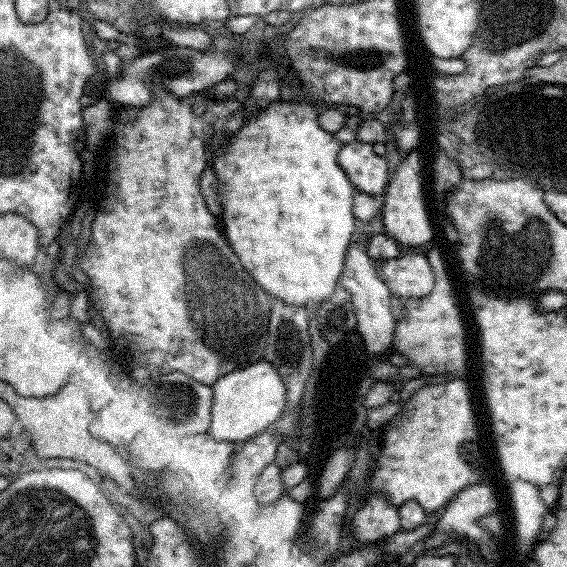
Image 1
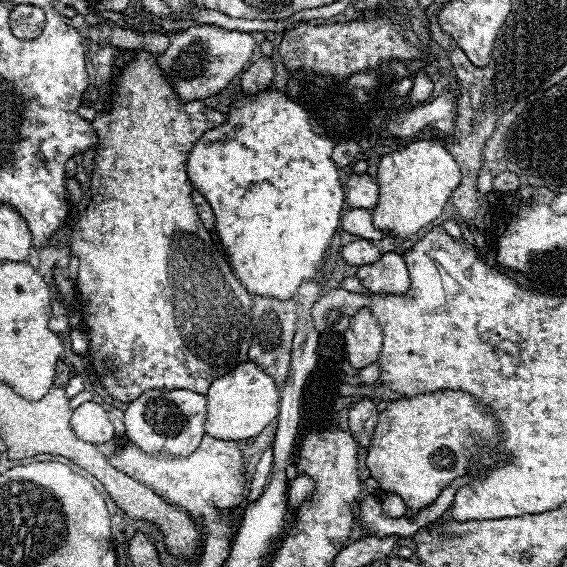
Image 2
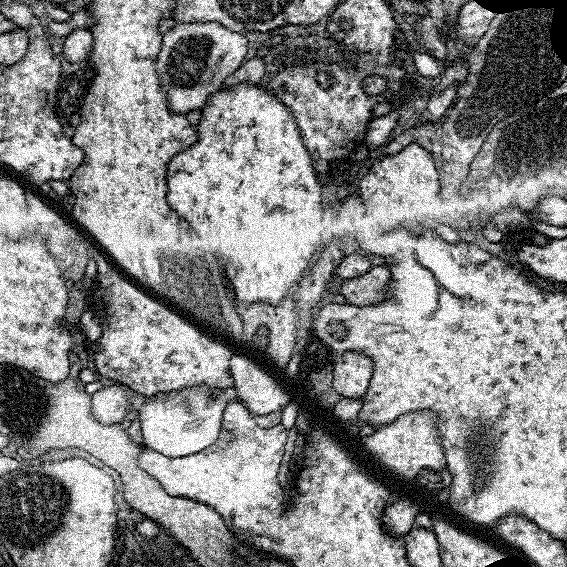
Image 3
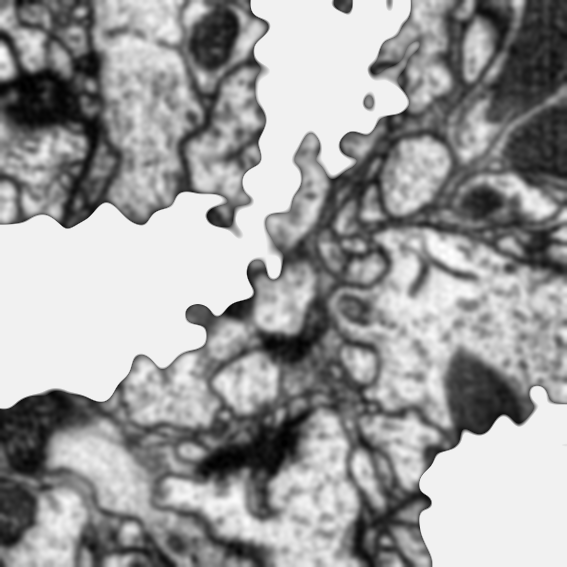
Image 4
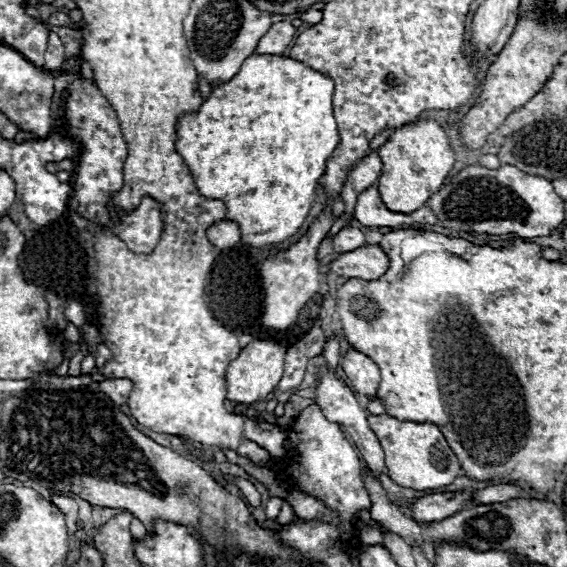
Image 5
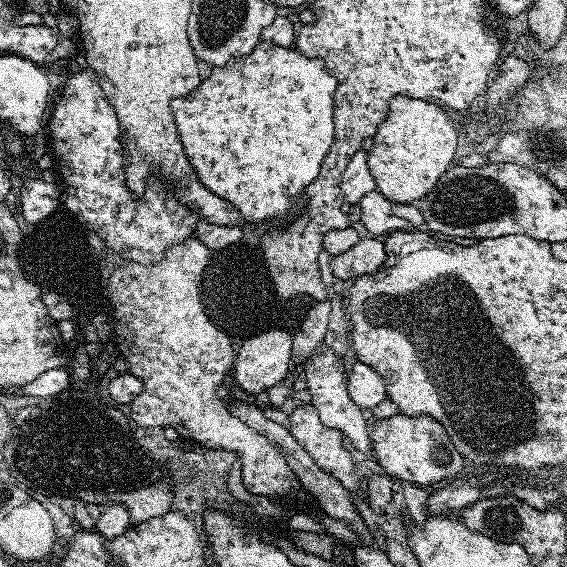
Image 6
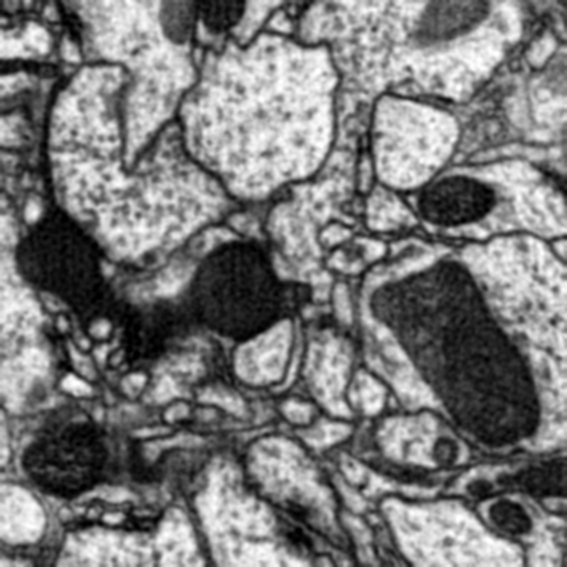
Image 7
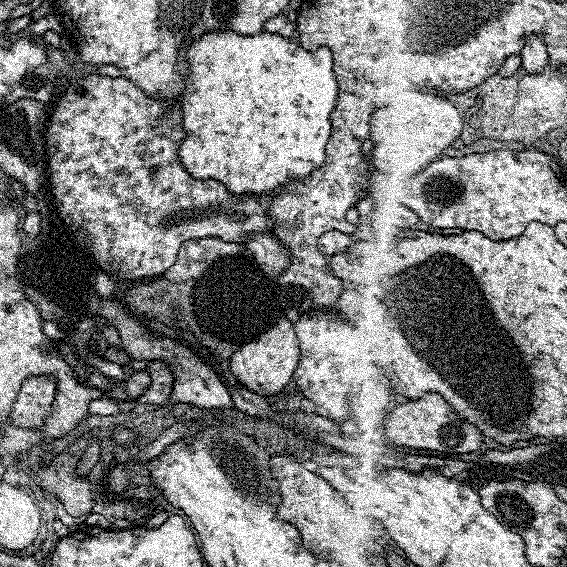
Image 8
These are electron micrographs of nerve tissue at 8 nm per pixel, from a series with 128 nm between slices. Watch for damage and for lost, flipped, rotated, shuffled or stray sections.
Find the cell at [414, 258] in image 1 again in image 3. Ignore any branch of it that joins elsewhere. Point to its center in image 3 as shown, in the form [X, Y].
[368, 290]

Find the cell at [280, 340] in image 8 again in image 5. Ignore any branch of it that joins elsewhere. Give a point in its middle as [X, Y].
[253, 376]

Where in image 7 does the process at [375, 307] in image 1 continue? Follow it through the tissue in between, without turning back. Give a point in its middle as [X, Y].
[368, 395]

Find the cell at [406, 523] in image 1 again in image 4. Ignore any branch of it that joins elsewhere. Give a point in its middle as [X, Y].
[383, 467]

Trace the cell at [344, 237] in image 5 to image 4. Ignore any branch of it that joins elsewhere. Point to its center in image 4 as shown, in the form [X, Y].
[357, 245]

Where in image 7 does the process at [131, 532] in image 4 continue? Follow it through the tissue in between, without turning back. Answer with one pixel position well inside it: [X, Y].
[111, 519]

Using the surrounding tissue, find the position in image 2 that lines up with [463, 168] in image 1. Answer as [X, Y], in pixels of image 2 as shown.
[494, 171]

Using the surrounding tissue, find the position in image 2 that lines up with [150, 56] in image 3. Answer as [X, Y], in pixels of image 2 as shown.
[167, 42]

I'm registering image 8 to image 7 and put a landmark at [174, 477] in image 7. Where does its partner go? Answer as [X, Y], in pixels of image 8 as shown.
[173, 487]

